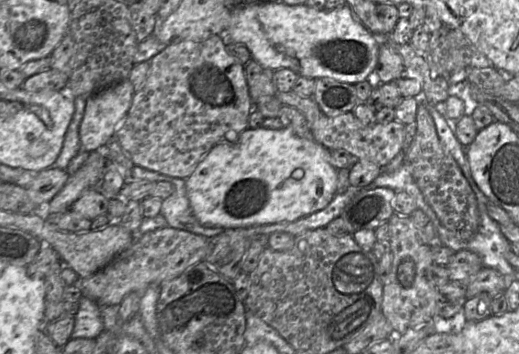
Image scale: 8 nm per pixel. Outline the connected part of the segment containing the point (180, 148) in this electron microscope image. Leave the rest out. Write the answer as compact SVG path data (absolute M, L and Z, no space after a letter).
M213 35L203 40L185 40L166 46L150 61L150 71L143 88L136 92L132 99L131 107L115 132L114 138L118 140L125 153L135 165L155 171L167 176L187 179L202 158L217 144L228 141L236 141L239 135L248 128L249 115L253 110L245 68L236 57L231 55L226 48L226 37Z

